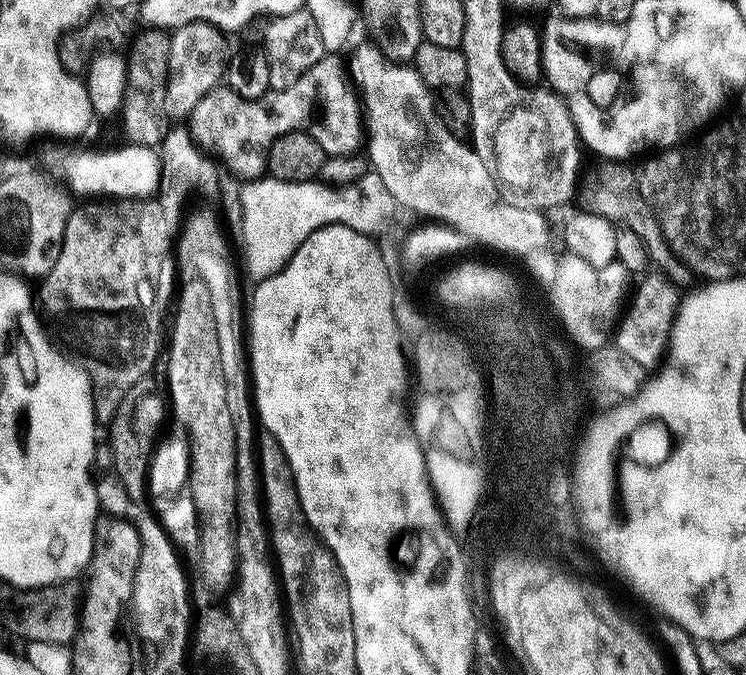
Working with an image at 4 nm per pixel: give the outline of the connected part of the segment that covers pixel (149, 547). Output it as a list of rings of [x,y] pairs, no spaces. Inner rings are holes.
[[[122,490],[109,498],[108,504],[111,515],[121,516],[138,530],[140,539],[140,557],[138,570],[134,573],[134,586],[130,608],[136,611],[136,632],[152,647],[153,653],[184,652],[188,644],[188,619],[194,616],[194,608],[190,603],[190,585],[184,581],[184,568],[176,557],[177,549],[165,526],[156,516],[152,517],[143,507],[141,501],[130,498]]]

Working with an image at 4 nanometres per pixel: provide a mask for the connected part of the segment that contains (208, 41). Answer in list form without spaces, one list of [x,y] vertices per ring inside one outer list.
[[[196,20],[193,24],[183,24],[171,33],[172,54],[168,62],[168,77],[166,91],[162,99],[168,103],[168,116],[180,122],[183,118],[191,117],[194,106],[210,91],[217,87],[224,76],[224,67],[228,64],[228,48],[216,41],[217,29],[213,25]]]

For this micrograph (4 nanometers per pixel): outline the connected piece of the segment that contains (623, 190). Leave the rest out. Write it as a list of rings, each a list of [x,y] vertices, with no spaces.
[[[605,159],[600,163],[602,164],[598,165],[585,180],[583,177],[582,183],[579,185],[579,207],[615,222],[620,228],[634,230],[634,234],[638,234],[638,238],[642,238],[642,242],[646,246],[649,261],[653,265],[657,264],[660,267],[657,269],[667,276],[673,284],[683,285],[683,280],[690,276],[690,270],[672,253],[662,230],[658,226],[658,218],[650,210],[646,198],[642,198],[639,175],[633,169],[631,172],[627,168],[629,165],[619,160]]]

